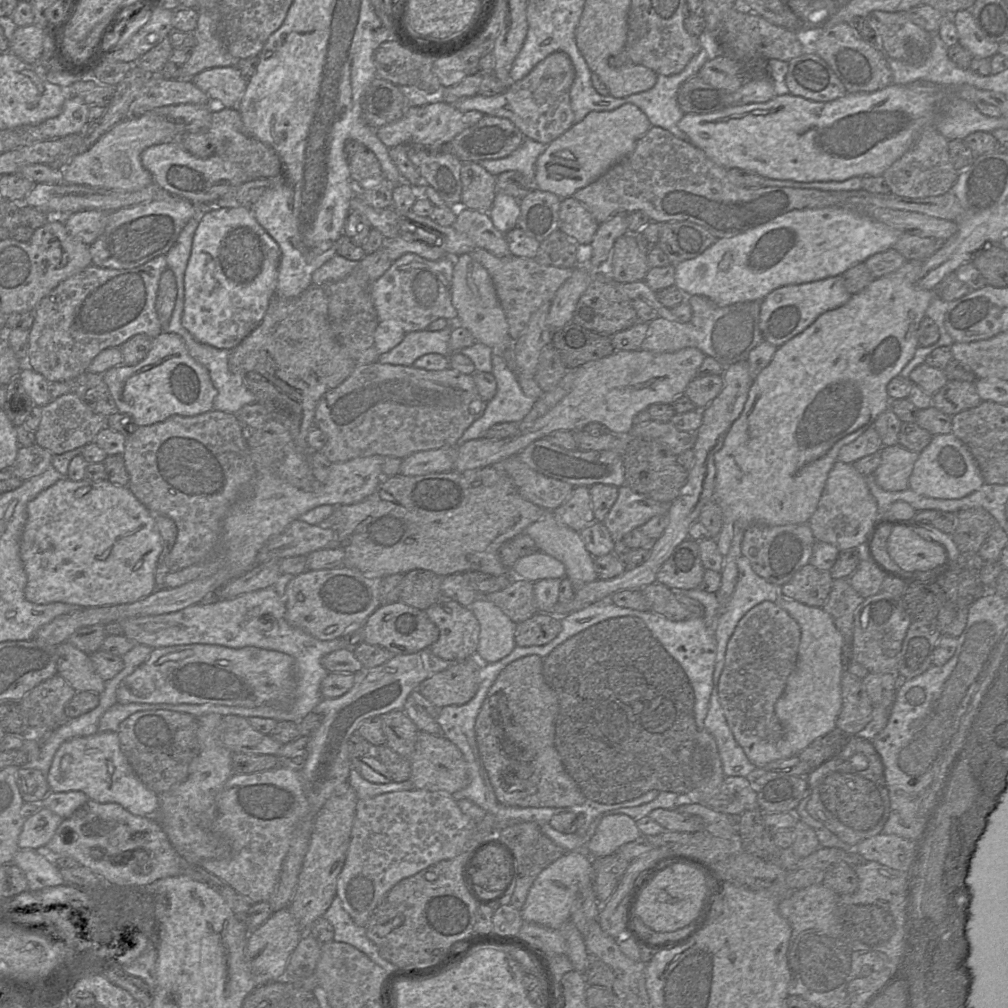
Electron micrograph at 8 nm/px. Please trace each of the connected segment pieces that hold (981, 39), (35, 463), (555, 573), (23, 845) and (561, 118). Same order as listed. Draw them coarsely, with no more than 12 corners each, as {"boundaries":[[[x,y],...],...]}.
{"boundaries":[[[969,10],[952,21],[958,43],[973,57],[991,58],[999,43],[985,35]],[[37,443],[20,446],[10,472],[23,482],[52,466]],[[536,551],[518,559],[510,573],[534,583],[563,579],[556,558]],[[47,808],[26,818],[19,849],[43,850],[63,818]],[[565,52],[458,110],[510,120],[548,145],[574,124]]]}

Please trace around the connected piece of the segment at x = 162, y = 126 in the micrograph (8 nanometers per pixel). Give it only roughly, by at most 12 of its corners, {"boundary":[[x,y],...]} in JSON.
{"boundary":[[129,117],[63,166],[62,182],[116,191],[153,183],[141,162],[178,125]]}

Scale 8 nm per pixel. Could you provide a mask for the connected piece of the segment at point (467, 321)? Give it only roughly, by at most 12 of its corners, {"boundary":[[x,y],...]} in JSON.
{"boundary":[[454,258],[457,324],[494,352],[512,346],[488,271]]}

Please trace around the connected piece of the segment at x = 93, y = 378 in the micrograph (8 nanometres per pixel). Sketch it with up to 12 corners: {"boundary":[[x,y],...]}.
{"boundary":[[85,372],[72,391],[93,412],[108,417],[118,409],[101,374]]}

